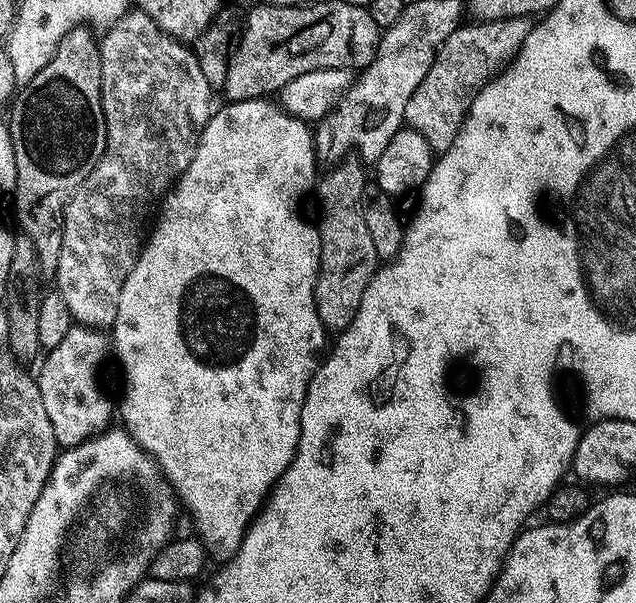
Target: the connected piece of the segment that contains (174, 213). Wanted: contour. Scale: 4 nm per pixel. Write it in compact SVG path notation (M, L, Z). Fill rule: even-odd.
M264 98L226 102L222 111L214 110L210 114L209 123L203 129L195 149L195 157L191 157L191 165L187 165L181 178L173 184L160 204L161 216L148 232L145 246L135 261L135 269L131 269L131 273L127 273L127 281L123 281L119 309L111 328L111 347L125 374L125 396L121 399L121 407L119 403L119 419L121 415L125 422L122 423L124 430L161 466L161 472L177 493L180 506L192 516L196 524L196 538L205 546L206 556L212 562L214 559L219 563L217 565L229 564L239 553L249 524L257 518L281 474L291 465L301 432L305 394L326 350L327 328L319 321L313 296L321 264L321 232L314 224L312 227L297 216L301 198L314 190L319 178L315 135L306 120L289 114L280 102L269 102L273 101Z

